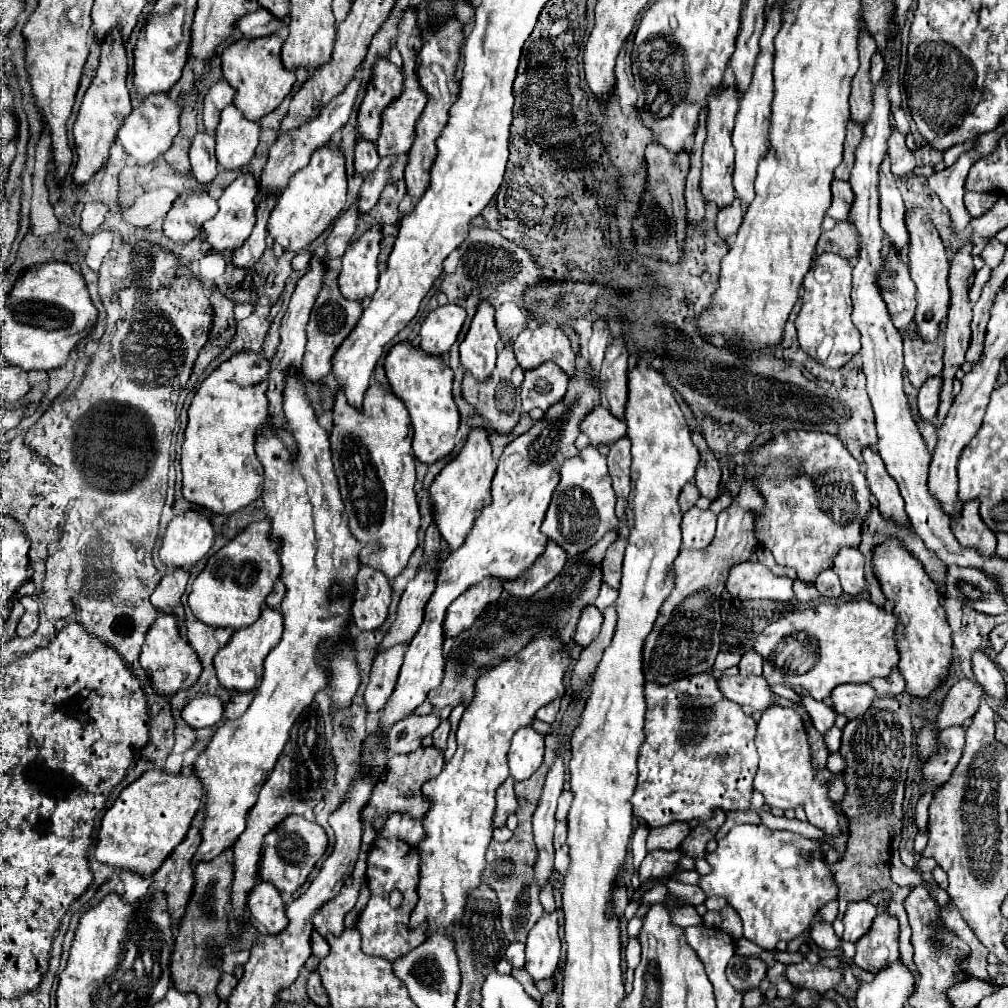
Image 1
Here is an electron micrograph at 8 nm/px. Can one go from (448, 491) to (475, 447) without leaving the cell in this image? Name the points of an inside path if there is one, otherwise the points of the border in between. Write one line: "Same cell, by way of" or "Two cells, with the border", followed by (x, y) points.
Same cell, by way of (468, 471)

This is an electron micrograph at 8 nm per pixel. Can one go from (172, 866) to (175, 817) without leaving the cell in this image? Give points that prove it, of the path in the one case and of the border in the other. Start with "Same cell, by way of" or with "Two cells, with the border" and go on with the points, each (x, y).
Two cells, with the border (152, 875), (155, 874), (157, 869), (161, 868), (163, 861), (183, 841), (191, 828), (191, 823), (196, 814), (204, 806)

